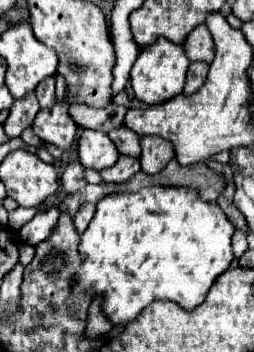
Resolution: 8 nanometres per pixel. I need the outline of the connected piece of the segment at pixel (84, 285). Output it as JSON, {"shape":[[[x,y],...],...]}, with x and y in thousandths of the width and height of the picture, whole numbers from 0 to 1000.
{"shape":[[[587,528],[547,545],[413,551],[382,574],[374,614],[343,653],[319,665],[311,710],[343,722],[327,756],[295,778],[295,830],[413,835],[406,881],[445,920],[500,920],[547,898],[547,886],[602,852],[673,852],[728,881],[783,869],[862,778],[878,778],[917,744],[909,670],[925,659],[917,631],[870,597],[854,574],[815,574],[783,545],[697,528]]]}

